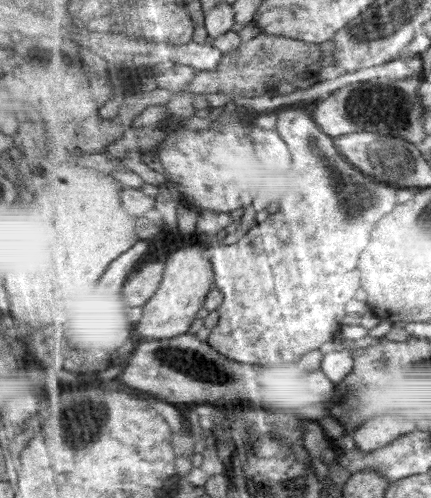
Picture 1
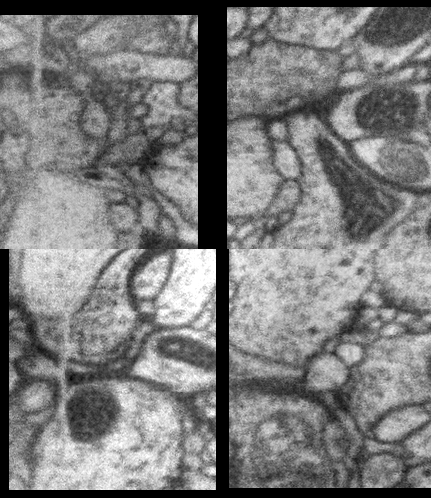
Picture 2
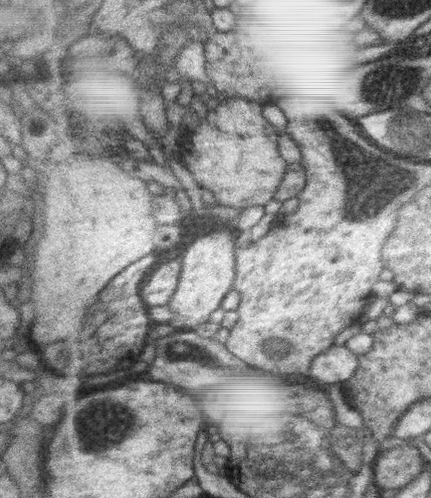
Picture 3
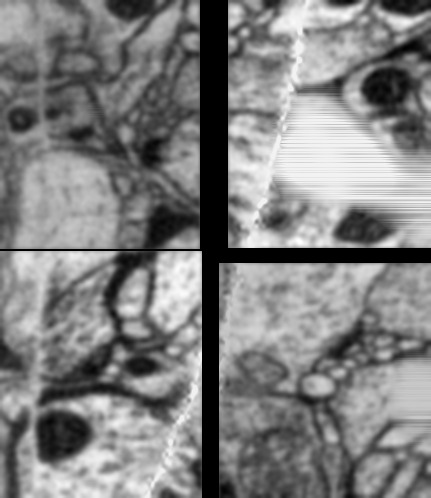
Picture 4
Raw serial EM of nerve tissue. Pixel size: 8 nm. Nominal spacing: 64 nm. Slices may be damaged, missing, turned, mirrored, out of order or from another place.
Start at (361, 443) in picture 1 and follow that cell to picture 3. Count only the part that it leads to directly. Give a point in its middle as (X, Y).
(419, 420)

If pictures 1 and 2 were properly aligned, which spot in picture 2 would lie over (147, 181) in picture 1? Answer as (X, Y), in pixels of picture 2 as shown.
(129, 195)

